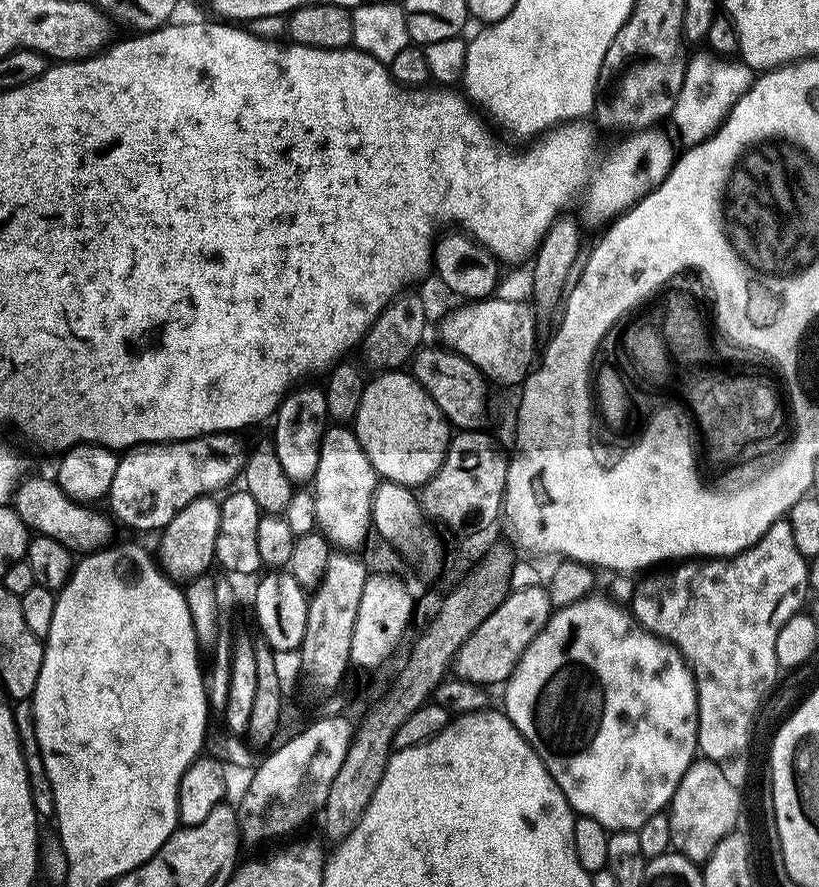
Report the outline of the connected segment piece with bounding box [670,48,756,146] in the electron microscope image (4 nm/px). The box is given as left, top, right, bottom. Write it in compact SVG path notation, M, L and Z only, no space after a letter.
M703 48L689 57L682 90L675 102L671 121L674 122L685 145L701 144L717 131L728 116L733 105L749 91L755 83L755 71L751 65L732 58L721 57L711 49Z

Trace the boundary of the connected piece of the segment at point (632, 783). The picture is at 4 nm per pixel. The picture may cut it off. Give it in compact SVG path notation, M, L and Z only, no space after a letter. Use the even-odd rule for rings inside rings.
M585 594L570 606L555 609L549 616L546 626L532 639L530 646L526 646L522 658L512 671L512 677L503 685L502 711L524 735L526 742L538 754L538 758L542 758L546 770L568 799L568 807L573 813L594 818L594 822L607 828L609 833L635 832L644 825L646 818L665 811L671 805L678 782L682 782L686 770L692 765L693 760L697 759L696 678L692 675L688 661L680 655L680 651L667 640L647 632L642 625L636 623L635 616L625 605L623 608L622 605L615 604L604 596L592 595Z

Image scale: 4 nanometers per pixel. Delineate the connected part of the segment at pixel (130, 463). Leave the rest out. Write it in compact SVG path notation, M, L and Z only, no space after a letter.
M217 432L196 436L193 440L169 440L159 444L142 444L129 448L120 456L118 470L114 474L114 482L106 497L107 503L112 503L110 512L132 528L141 528L148 532L151 528L163 530L190 502L200 500L204 496L216 494L219 488L224 488L232 479L243 473L246 463L244 444L239 435L230 432Z

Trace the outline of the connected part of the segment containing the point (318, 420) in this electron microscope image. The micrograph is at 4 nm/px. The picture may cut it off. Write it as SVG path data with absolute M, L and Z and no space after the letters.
M300 386L289 392L274 413L274 421L276 420L274 451L278 462L282 462L282 470L286 470L286 478L290 478L296 486L307 485L304 484L307 480L308 483L315 481L320 443L330 424L323 387L304 387L308 386Z

